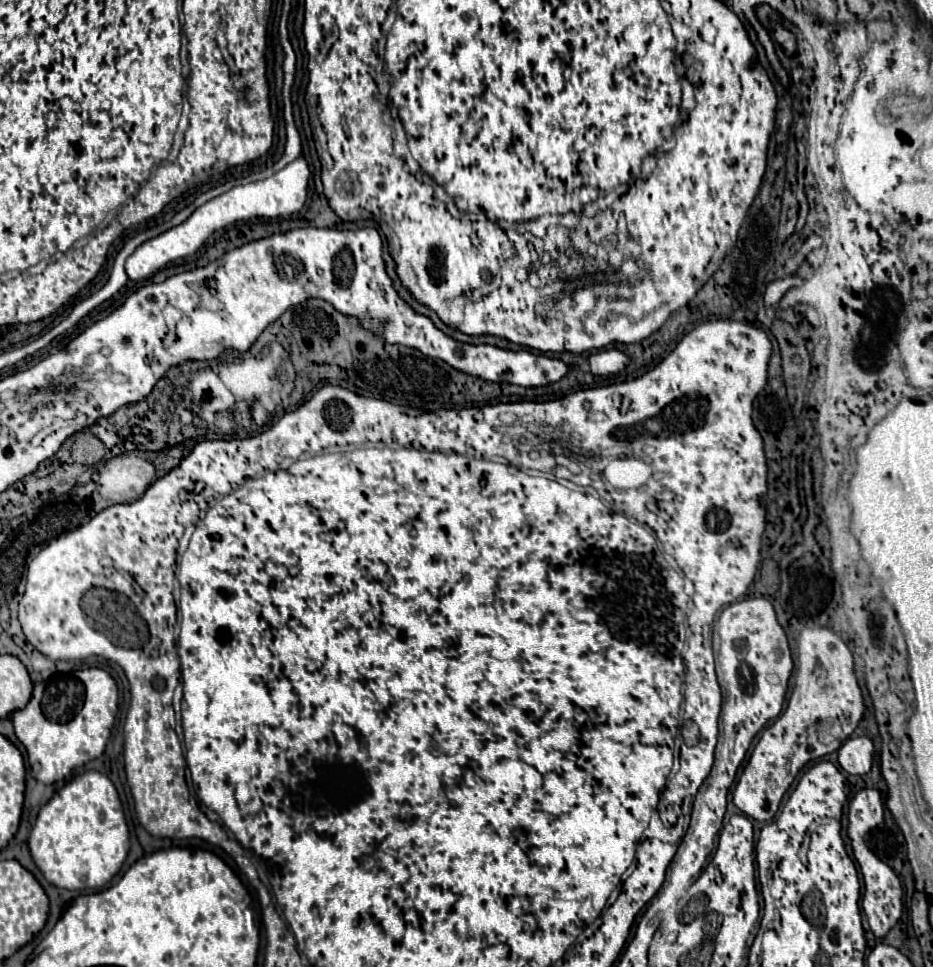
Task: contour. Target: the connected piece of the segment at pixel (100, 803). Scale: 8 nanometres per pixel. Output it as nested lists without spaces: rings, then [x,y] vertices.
[[[87,770],[73,778],[39,810],[27,842],[47,882],[67,890],[107,886],[129,852],[129,830],[113,782],[97,770]]]

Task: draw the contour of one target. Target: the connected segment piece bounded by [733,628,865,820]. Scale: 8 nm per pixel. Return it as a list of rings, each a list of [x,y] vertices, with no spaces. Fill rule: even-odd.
[[[801,630],[797,638],[797,656],[799,670],[787,710],[761,734],[733,790],[733,804],[753,820],[771,820],[799,770],[809,760],[835,752],[853,734],[865,710],[853,672],[853,654],[833,630]]]

